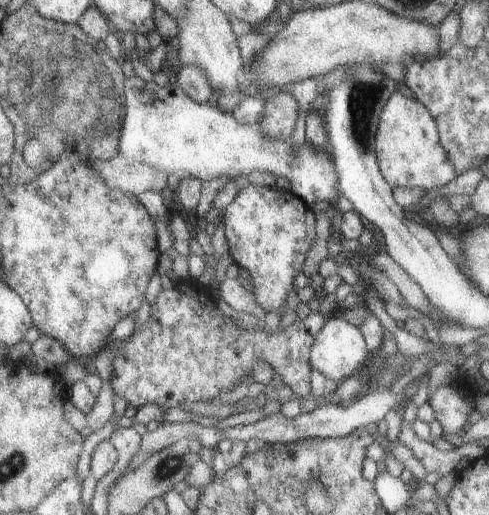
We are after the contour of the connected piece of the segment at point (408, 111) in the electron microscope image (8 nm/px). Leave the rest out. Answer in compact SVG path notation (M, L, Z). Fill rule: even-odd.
M403 89L395 90L384 107L382 107L377 127L374 135L374 148L376 164L380 176L386 184L392 188L419 188L420 190L430 190L440 188L451 189L452 183L456 179L455 172L451 167L442 147L437 141L437 130L434 121L426 112L426 109L410 97Z

